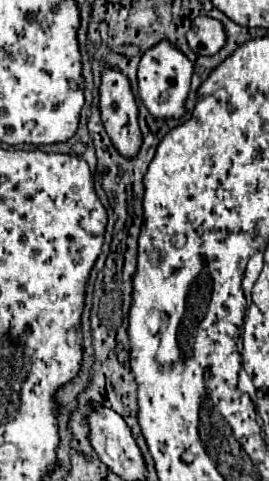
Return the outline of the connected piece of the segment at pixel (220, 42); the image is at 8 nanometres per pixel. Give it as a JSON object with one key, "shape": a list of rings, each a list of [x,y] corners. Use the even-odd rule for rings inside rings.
{"shape":[[[198,17],[186,37],[196,55],[216,55],[226,45],[224,27],[212,17]]]}

